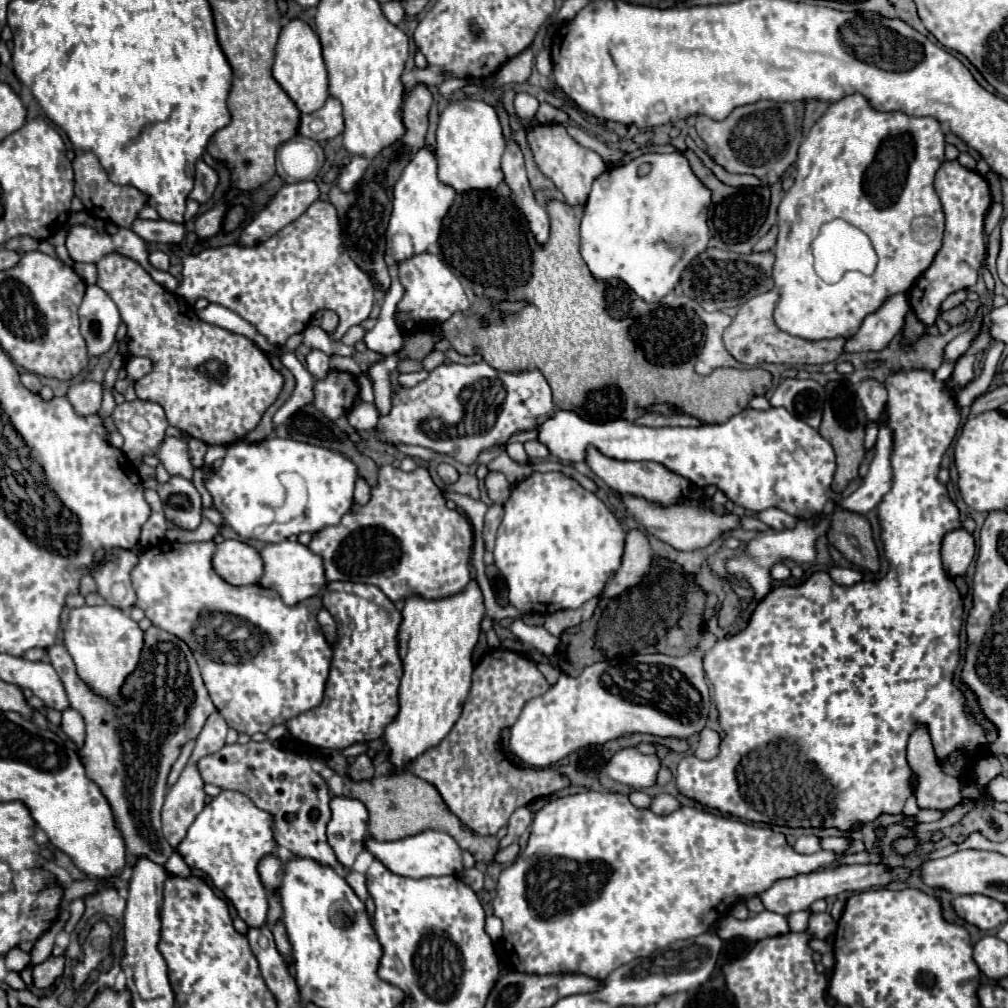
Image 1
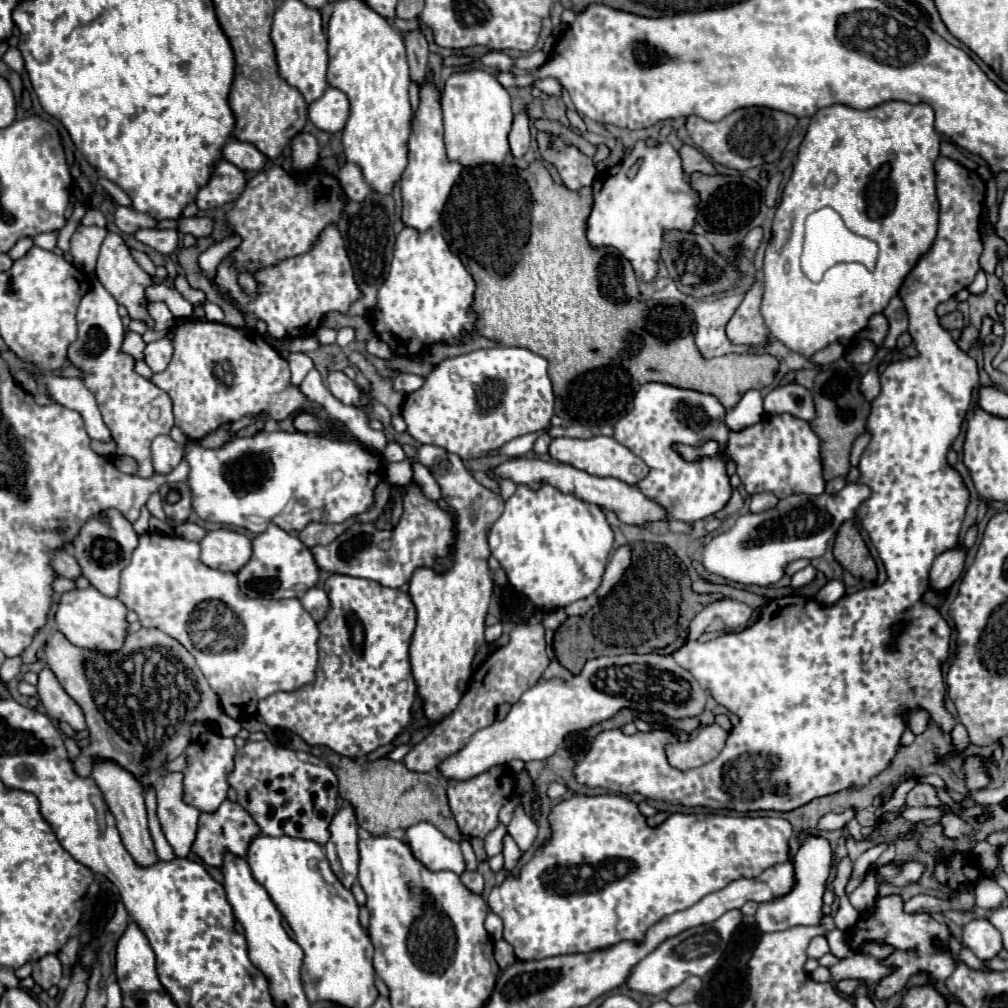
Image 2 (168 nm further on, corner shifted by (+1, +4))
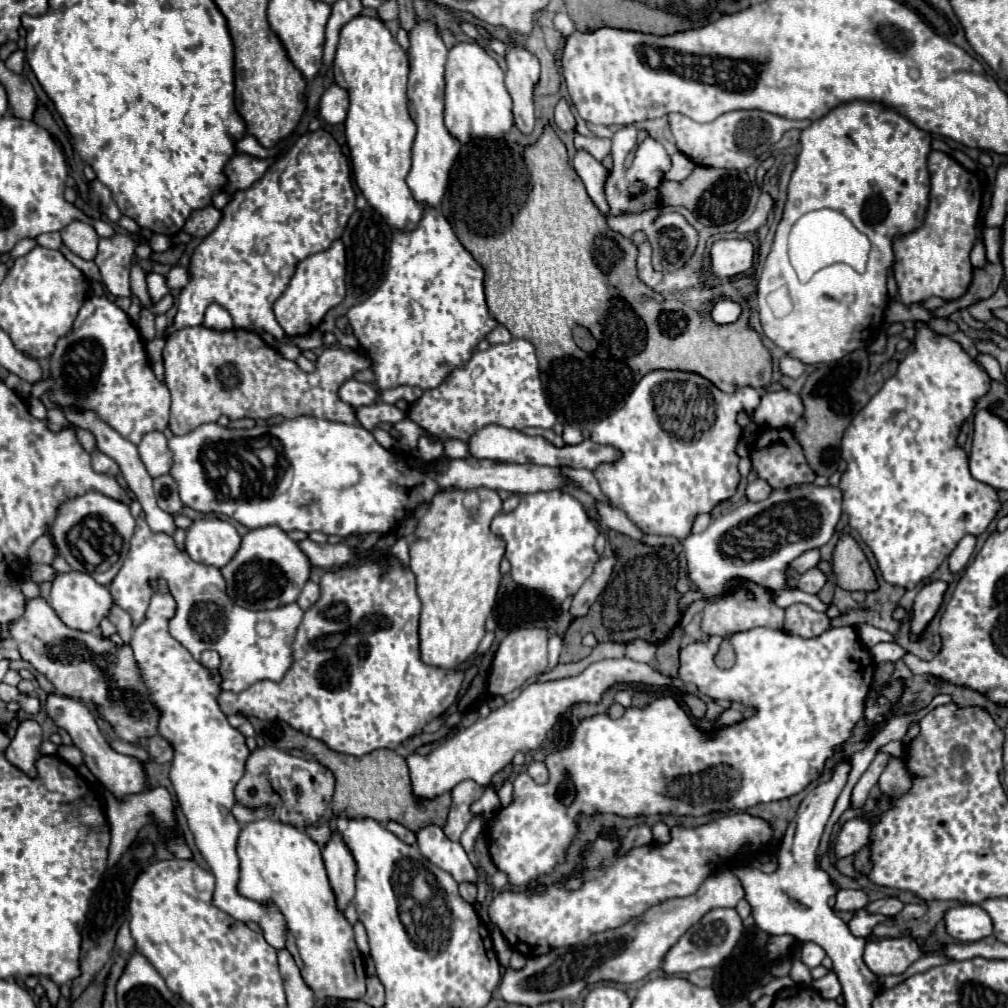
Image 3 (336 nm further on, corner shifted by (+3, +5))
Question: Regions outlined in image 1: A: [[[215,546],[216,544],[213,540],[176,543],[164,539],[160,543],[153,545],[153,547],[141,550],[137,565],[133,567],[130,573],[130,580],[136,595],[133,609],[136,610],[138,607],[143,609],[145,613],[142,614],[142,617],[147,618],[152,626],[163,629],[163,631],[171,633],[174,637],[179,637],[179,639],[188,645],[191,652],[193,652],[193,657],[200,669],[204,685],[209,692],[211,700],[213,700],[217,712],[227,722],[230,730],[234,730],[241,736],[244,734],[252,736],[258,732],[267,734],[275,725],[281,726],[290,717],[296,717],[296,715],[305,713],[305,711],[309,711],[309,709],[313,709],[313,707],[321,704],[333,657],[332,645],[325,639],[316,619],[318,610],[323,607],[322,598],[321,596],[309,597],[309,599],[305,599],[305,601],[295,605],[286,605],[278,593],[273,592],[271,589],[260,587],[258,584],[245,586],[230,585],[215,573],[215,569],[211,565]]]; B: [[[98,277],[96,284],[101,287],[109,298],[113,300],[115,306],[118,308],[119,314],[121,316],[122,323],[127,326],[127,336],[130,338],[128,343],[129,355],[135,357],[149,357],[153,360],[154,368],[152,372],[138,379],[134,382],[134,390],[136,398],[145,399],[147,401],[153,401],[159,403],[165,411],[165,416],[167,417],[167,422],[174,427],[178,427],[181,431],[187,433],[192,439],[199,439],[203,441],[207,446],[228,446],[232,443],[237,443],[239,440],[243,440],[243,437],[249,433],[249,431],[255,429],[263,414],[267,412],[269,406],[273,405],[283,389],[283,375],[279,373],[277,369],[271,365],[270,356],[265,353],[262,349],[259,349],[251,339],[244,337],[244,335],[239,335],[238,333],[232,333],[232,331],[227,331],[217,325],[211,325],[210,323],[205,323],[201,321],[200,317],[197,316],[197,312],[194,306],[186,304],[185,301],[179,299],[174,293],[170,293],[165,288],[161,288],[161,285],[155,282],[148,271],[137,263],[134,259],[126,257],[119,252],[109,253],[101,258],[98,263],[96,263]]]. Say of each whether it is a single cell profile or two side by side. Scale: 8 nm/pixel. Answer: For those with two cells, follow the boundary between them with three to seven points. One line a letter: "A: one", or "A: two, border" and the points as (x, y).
A: one
B: one

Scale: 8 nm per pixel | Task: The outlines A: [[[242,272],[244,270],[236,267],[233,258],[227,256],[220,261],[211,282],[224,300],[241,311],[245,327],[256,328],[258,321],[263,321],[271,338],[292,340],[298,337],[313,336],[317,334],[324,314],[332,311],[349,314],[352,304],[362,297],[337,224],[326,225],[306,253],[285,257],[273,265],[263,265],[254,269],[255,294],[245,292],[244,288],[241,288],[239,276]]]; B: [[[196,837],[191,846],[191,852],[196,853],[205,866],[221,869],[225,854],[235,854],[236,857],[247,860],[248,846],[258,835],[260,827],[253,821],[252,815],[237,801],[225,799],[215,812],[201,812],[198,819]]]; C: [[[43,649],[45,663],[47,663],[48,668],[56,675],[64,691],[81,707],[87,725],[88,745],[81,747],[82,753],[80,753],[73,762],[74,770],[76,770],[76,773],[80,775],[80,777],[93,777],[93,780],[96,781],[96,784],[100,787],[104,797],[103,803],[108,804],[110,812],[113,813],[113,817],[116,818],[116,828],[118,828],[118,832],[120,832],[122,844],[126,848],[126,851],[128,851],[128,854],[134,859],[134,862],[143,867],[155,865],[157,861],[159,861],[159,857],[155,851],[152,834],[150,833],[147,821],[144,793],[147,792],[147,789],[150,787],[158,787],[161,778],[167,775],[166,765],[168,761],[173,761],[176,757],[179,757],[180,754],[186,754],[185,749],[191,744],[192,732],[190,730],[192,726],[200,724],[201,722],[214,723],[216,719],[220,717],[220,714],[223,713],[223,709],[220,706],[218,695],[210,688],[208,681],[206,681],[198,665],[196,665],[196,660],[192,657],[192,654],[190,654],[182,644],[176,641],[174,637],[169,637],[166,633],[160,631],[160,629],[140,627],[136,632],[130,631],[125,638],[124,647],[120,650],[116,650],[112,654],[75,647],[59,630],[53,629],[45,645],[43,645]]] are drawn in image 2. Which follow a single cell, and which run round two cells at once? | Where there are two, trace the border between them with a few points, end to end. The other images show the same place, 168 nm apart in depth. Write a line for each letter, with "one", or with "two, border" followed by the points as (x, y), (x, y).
A: one
B: one
C: two, border (91, 775), (92, 768), (99, 761), (112, 760), (125, 769), (139, 783), (144, 792)

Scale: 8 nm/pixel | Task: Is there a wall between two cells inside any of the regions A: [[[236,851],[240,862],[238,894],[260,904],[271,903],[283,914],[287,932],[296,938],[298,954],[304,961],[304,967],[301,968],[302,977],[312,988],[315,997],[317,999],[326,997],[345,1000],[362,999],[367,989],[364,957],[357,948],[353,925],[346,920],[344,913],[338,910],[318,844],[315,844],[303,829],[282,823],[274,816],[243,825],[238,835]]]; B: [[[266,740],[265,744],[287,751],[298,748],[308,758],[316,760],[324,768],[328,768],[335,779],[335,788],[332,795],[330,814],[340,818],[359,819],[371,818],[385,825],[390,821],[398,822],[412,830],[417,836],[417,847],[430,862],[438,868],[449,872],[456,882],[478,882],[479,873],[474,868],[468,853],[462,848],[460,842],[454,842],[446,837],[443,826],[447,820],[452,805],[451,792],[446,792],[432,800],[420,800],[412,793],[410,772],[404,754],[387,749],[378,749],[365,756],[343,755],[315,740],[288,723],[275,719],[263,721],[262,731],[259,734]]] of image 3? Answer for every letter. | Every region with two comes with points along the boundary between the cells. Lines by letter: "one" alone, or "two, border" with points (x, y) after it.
A: one
B: two, border (442, 827), (429, 823), (415, 833)

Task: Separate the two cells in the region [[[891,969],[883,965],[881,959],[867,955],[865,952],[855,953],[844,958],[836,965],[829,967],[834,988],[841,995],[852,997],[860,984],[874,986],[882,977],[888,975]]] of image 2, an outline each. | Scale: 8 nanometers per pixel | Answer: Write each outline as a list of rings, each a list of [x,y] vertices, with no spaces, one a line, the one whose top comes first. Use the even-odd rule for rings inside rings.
[[[865,952],[855,953],[852,957],[844,958],[836,965],[829,967],[833,983],[848,979],[861,979],[870,986],[874,986],[890,971],[888,966],[883,965],[881,959],[867,955]]]
[[[861,979],[841,980],[834,983],[834,988],[837,989],[837,992],[839,994],[848,995],[848,997],[852,997],[853,993],[856,992],[856,988],[860,984],[865,984],[865,981]]]

